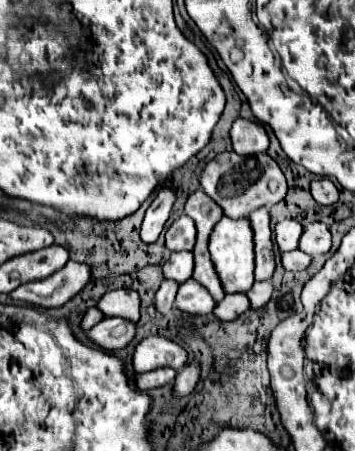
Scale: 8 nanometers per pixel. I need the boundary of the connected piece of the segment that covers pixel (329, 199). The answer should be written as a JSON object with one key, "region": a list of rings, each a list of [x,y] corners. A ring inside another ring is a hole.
{"region":[[[319,178],[319,180],[313,180],[311,182],[311,196],[323,204],[323,206],[329,206],[329,204],[335,204],[337,198],[339,198],[339,190],[335,188],[335,184],[329,180],[329,178]]]}

